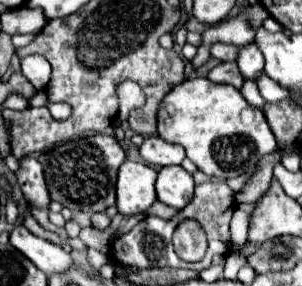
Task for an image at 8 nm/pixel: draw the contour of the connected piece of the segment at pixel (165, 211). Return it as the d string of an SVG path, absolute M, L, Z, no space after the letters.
M156 200L156 202L150 206L150 210L146 210L144 214L146 216L156 214L156 216L160 216L160 218L172 218L176 212L178 212L176 208L170 208L170 206L166 206L166 204L162 204L162 202L158 202L158 200Z

